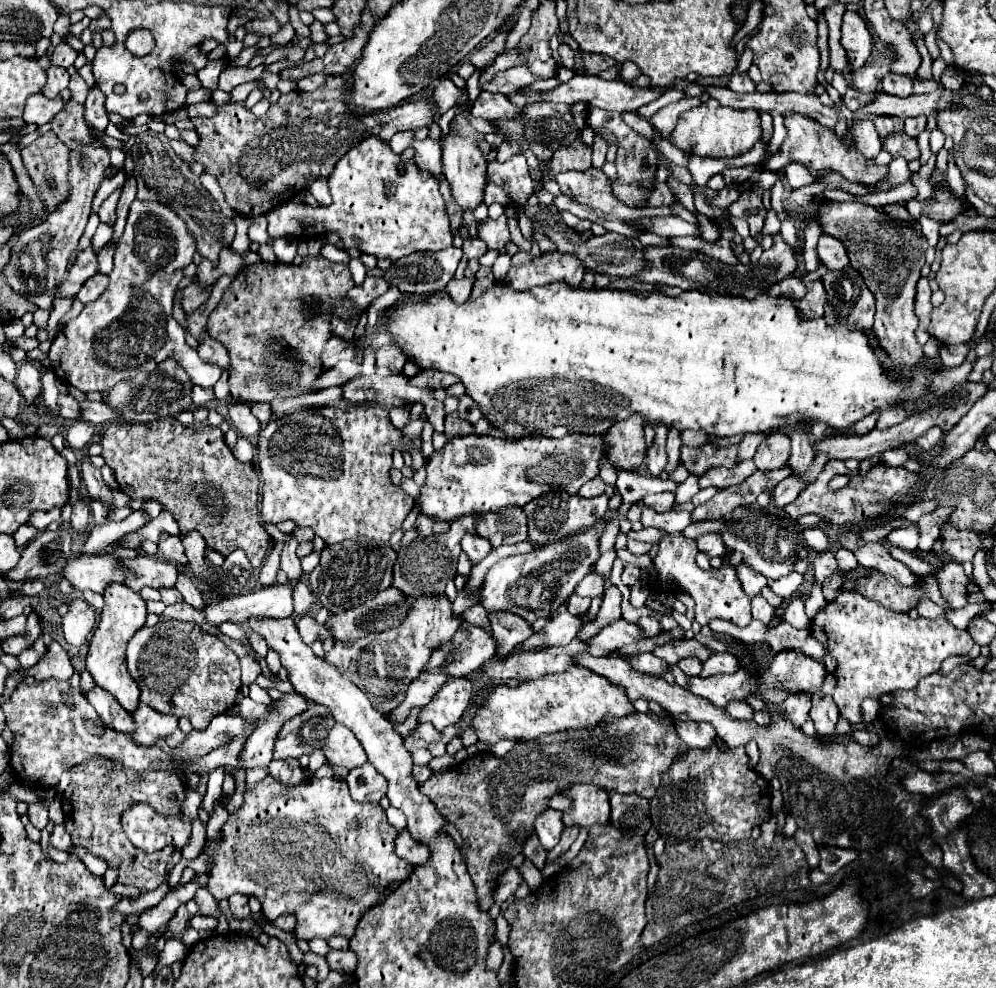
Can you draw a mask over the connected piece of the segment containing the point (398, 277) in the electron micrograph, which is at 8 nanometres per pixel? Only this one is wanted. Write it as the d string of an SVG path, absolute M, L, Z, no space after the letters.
M461 248L409 254L407 258L395 260L391 268L383 272L383 278L399 286L403 294L433 294L453 280L461 256Z

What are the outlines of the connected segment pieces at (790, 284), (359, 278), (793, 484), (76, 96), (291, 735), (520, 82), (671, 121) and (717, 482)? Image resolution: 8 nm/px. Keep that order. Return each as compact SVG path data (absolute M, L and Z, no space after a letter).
M791 274L783 278L781 282L773 284L769 288L771 296L789 296L789 298L803 298L807 294L807 288L803 284L803 278L799 274Z
M351 258L348 267L356 285L361 285L366 277L366 268L360 258Z
M815 456L815 460L813 460L815 470L807 470L801 480L797 480L795 476L789 476L789 478L785 478L783 482L779 482L779 484L773 488L773 492L771 492L773 504L775 504L779 510L783 510L787 504L791 504L791 502L799 496L799 492L801 492L807 484L811 484L811 482L817 478L819 468L823 468L827 460L829 460L827 456Z
M73 76L69 82L69 90L71 90L71 100L65 104L65 108L53 118L51 126L53 132L59 136L59 140L67 146L67 148L81 148L87 144L93 144L95 140L101 140L103 148L111 150L111 148L119 148L123 150L123 140L111 138L107 134L97 136L93 126L87 124L85 120L85 100L87 100L87 84L81 76Z
M313 706L305 710L303 714L297 714L295 718L287 720L283 724L283 730L277 734L275 748L273 748L273 760L281 758L299 758L301 754L311 754L315 748L321 748L329 730L335 726L335 718L325 706Z
M527 62L515 66L515 68L509 68L505 72L497 72L493 82L485 86L485 90L489 92L501 92L505 96L509 96L511 92L519 90L519 88L525 88L529 84L533 84L535 80L539 80L535 74L531 74Z
M683 98L683 100L679 100L679 102L675 102L675 104L669 104L669 106L665 106L665 108L661 108L659 112L653 114L651 124L659 130L661 136L669 138L669 136L673 134L675 126L677 126L679 116L681 116L685 110L689 110L689 108L697 106L697 104L699 104L697 98L691 98L691 100L685 100L685 98Z
M715 466L711 470L707 470L701 480L699 480L699 486L701 488L707 488L707 486L717 486L717 488L727 488L727 486L733 486L733 484L739 484L741 480L737 478L737 472L735 472L735 466L733 468L725 468L725 466Z

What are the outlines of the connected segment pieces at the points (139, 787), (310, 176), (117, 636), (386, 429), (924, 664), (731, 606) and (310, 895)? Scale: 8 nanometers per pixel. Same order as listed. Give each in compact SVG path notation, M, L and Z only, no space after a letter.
M87 760L79 766L71 768L71 784L61 796L63 814L65 814L65 828L73 838L75 846L87 848L91 854L107 860L109 868L117 868L117 882L119 884L131 884L143 892L159 888L167 878L167 864L175 852L173 846L165 846L163 850L155 854L143 854L141 850L135 850L131 842L125 838L119 818L125 810L135 806L137 802L151 804L159 814L171 816L179 814L179 804L183 800L185 792L161 792L159 786L153 786L151 782L159 782L159 778L167 778L169 774L159 772L135 772L129 768L123 768L119 764L107 762L107 760Z
M321 86L321 88L317 88L315 92L309 92L309 94L299 94L299 92L283 94L283 96L279 98L279 102L277 102L277 104L271 104L271 108L269 108L261 118L255 118L255 116L253 116L241 102L235 102L235 104L233 104L233 102L227 102L227 104L219 106L219 112L217 112L215 116L211 116L211 118L195 118L195 120L191 120L193 126L195 126L195 132L199 134L199 146L195 148L195 150L197 150L195 160L201 162L201 164L205 166L205 170L217 178L217 182L219 182L223 194L225 194L227 204L229 204L237 214L241 214L241 216L247 214L247 218L253 218L253 216L259 216L259 214L267 214L273 206L279 206L279 204L287 202L291 196L295 196L297 192L307 190L307 188L311 186L311 182L315 182L317 178L325 178L325 176L329 176L331 170L335 168L337 160L339 160L339 158L341 158L353 144L359 144L363 138L367 138L367 136L379 136L379 138L383 138L383 140L391 140L391 136L397 134L397 132L403 132L403 130L417 130L417 128L429 126L431 122L435 122L435 114L437 114L433 102L429 102L429 100L417 100L417 102L403 102L403 104L391 108L391 110L383 110L383 112L375 112L375 114L361 116L361 120L357 120L357 118L329 118L329 116L339 116L339 114L345 114L345 112L347 112L347 104L343 102L343 86Z
M111 584L107 586L107 590L103 592L105 596L105 606L97 624L97 630L93 632L93 638L89 642L89 654L87 654L87 670L91 672L91 676L95 678L95 682L111 692L117 702L127 710L127 712L135 712L139 706L139 686L135 684L135 680L129 676L127 672L127 664L125 664L125 646L127 642L133 638L133 634L145 626L145 616L147 616L147 608L145 608L145 600L133 592L131 588L127 588L125 584Z
M253 403L251 412L262 424L269 422L259 432L257 440L257 460L263 478L261 520L265 524L291 520L301 528L313 528L315 534L325 540L325 544L337 544L359 536L365 536L379 544L387 544L391 534L401 528L401 522L413 508L413 498L389 480L391 452L395 448L401 448L401 432L397 432L389 422L387 408L355 406L343 410L343 416L337 416L337 408L325 406L325 414L323 408L309 408L303 412L281 416L273 422L270 422L272 414L268 403Z
M855 590L841 592L833 602L829 602L819 614L811 620L811 636L823 644L823 648L837 660L837 668L833 672L835 676L835 688L833 688L833 700L839 706L839 712L845 720L851 724L863 722L861 704L867 698L879 700L883 694L891 694L895 690L913 690L917 682L933 672L939 670L941 662L947 656L959 654L967 656L973 648L973 638L967 634L967 630L957 630L949 620L945 618L909 618L903 612L887 610L885 606L877 604L875 600L865 598L863 594L857 594Z
M673 532L665 534L661 538L661 548L657 556L653 558L653 566L657 568L657 584L665 590L675 590L675 592L685 592L689 594L697 608L695 608L695 620L703 626L713 618L723 618L729 620L737 626L747 626L751 622L751 606L749 606L749 596L743 592L739 578L735 574L735 566L723 564L721 568L709 568L701 570L695 562L697 556L697 542L693 538L683 536L683 532Z
M267 776L263 782L259 782L253 790L245 790L245 804L233 814L229 816L229 820L223 826L223 844L219 848L213 846L205 846L205 850L209 854L215 856L215 866L209 874L209 892L215 896L215 900L223 900L229 898L231 894L247 894L247 896L257 896L261 906L263 906L263 914L267 916L267 920L275 920L281 914L293 914L297 918L297 926L295 926L295 936L303 938L303 940L313 940L317 936L329 940L333 936L345 936L345 938L353 938L355 936L355 928L357 922L361 920L361 916L367 912L367 892L375 894L377 898L383 898L385 890L395 884L395 882L403 882L409 878L413 866L409 862L403 862L399 858L395 858L394 840L400 830L392 826L385 816L385 810L379 804L359 804L349 796L349 788L345 780L337 780L337 778L311 778L299 786L287 786L287 784L279 784L275 778Z

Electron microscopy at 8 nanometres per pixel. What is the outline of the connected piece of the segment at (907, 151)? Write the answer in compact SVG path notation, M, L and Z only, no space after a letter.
M893 132L883 140L883 150L889 152L891 156L903 156L905 160L917 160L919 158L919 148L917 140L907 136L905 132Z

